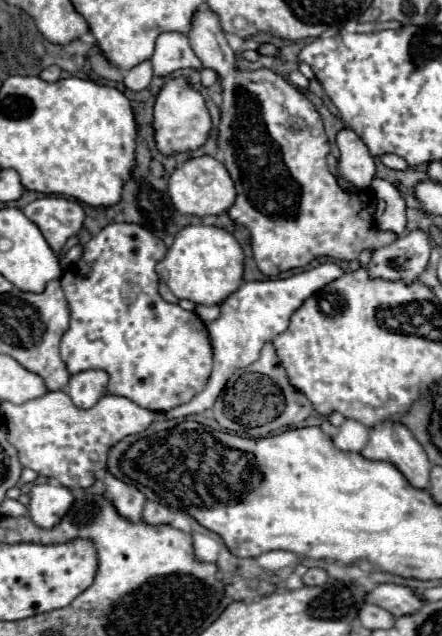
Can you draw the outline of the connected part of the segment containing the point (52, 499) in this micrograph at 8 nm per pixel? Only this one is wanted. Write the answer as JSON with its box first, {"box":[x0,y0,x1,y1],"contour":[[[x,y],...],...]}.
{"box":[29,484,73,528],"contour":[[[35,484],[29,496],[29,516],[41,528],[55,526],[73,504],[71,490],[59,484]]]}

